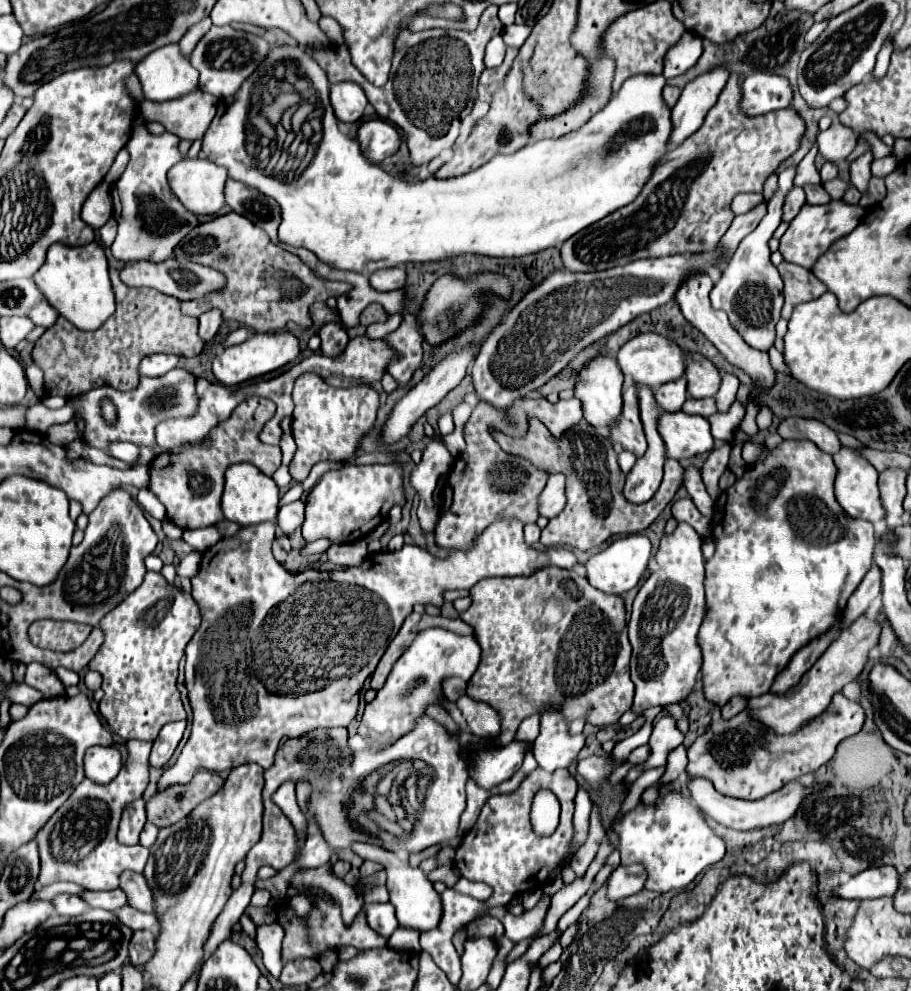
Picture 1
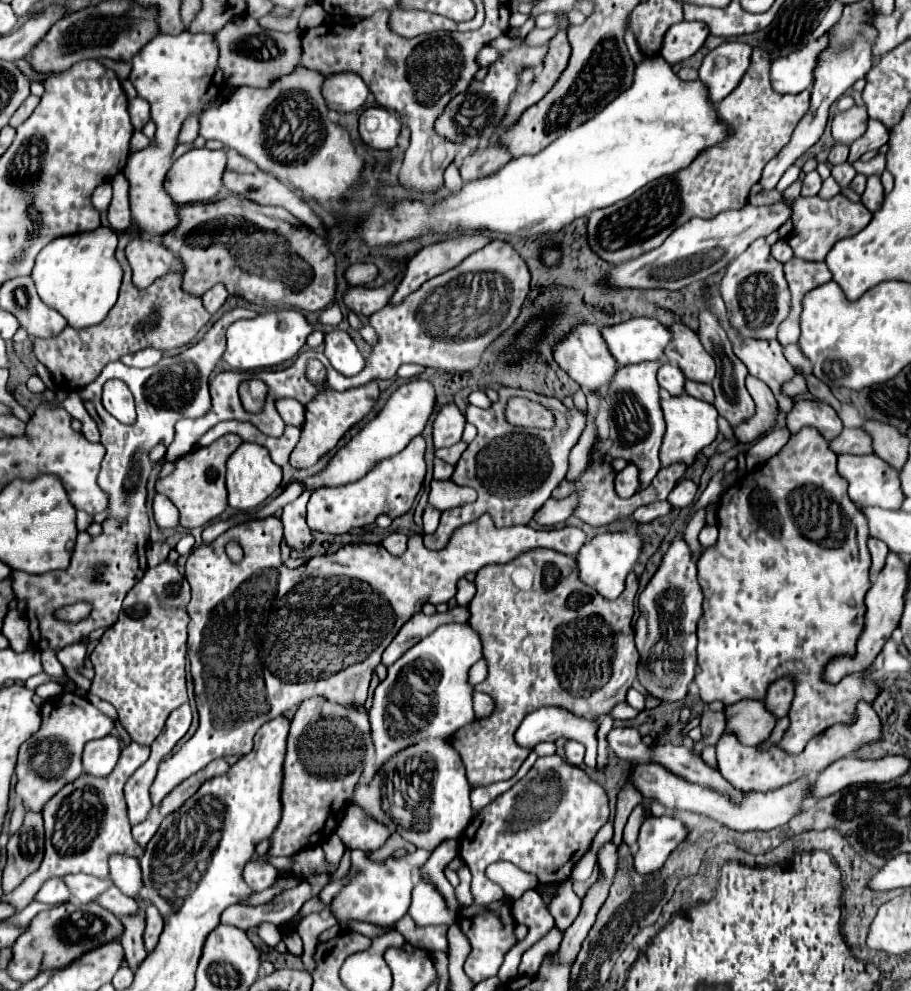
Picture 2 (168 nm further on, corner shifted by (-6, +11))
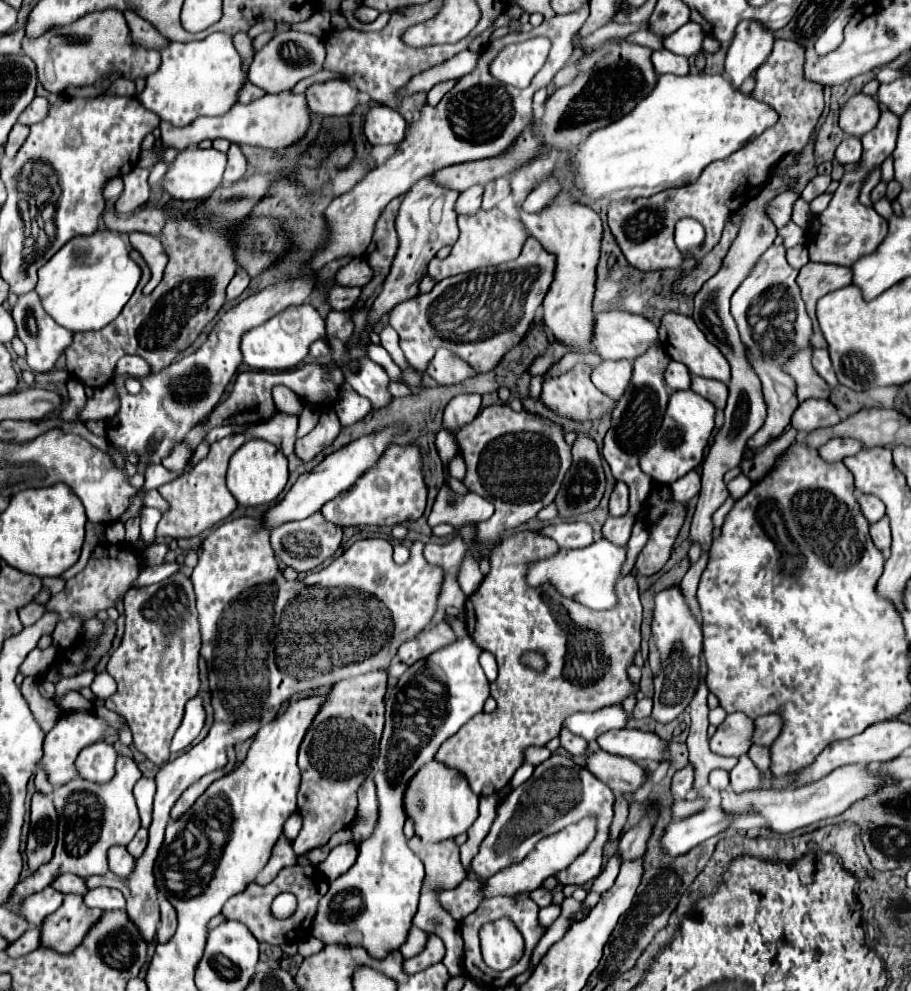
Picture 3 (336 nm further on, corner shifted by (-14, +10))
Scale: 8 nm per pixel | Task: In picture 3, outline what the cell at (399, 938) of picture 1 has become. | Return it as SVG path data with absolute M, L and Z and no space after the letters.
M436 759L426 763L410 781L404 805L408 817L412 817L416 823L416 835L432 843L466 833L478 817L478 795L472 793L464 775L438 763Z

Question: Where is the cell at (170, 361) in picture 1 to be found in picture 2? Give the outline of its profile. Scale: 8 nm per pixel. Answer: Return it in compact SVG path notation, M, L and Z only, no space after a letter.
M146 348L146 350L140 350L140 352L136 352L136 354L124 356L122 362L124 362L126 366L134 366L134 368L150 368L150 366L154 366L162 356L164 356L162 350Z

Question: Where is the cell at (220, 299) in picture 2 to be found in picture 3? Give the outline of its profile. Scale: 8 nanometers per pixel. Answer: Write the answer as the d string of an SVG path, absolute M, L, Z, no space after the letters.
M238 269L238 273L234 275L234 279L230 281L230 285L228 285L228 289L226 289L228 299L236 299L248 285L250 285L250 275L246 275L246 271Z

